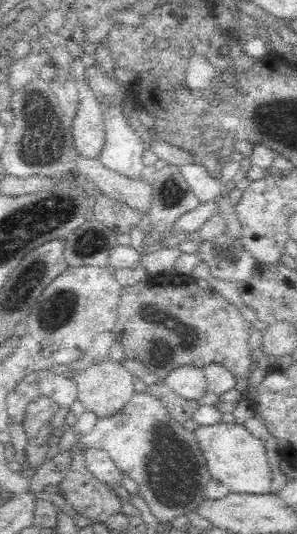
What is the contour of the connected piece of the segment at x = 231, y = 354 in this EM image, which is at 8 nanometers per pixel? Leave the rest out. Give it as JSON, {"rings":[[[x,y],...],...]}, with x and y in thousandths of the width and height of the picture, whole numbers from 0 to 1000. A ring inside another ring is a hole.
{"rings":[[[492,526],[411,537],[397,571],[397,605],[384,612],[391,646],[418,654],[421,670],[468,682],[475,695],[552,713],[586,691],[646,684],[670,691],[714,682],[747,684],[801,712],[795,730],[832,732],[852,676],[838,659],[838,607],[805,579],[764,560],[684,545],[653,530],[539,534]],[[458,624],[458,627],[438,627]]]}

